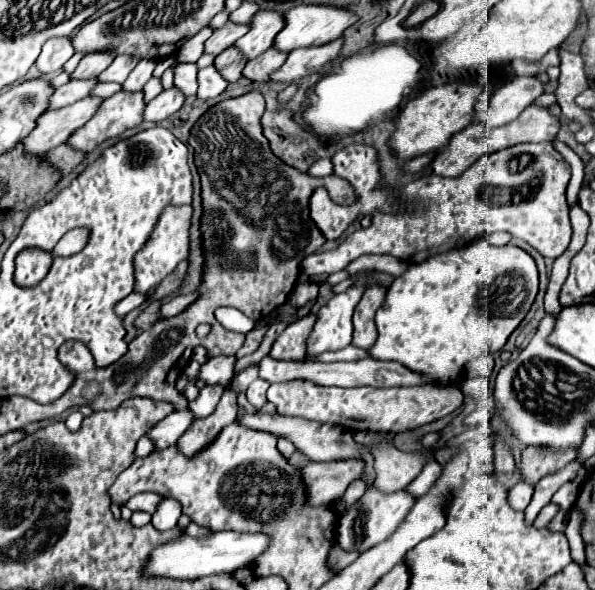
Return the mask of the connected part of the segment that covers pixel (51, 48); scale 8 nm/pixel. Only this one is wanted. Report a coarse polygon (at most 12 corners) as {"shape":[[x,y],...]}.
{"shape":[[67,37],[49,39],[37,59],[43,75],[61,71],[73,57]]}

